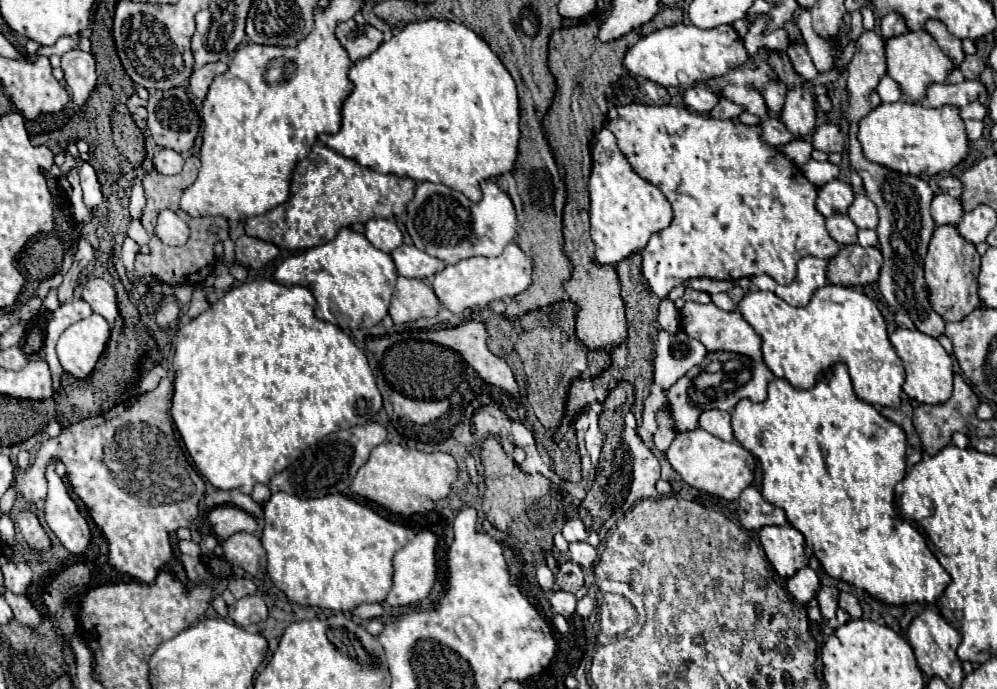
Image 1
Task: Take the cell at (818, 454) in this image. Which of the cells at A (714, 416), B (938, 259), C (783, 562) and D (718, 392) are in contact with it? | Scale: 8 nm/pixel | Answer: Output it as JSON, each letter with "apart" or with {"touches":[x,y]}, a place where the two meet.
{"A":{"touches":[731,425]},"B":"apart","C":{"touches":[798,530]},"D":{"touches":[752,399]}}

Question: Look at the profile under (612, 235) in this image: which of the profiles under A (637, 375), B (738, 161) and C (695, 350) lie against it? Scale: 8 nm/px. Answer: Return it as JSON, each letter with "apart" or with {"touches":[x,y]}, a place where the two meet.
{"A":{"touches":[627,257]},"B":{"touches":[647,181]},"C":"apart"}

